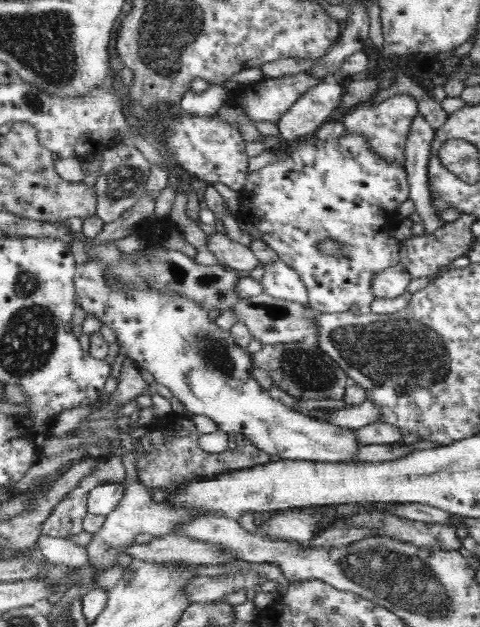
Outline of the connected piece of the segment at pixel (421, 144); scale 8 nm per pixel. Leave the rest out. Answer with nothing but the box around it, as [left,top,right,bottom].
[406,112,444,233]

